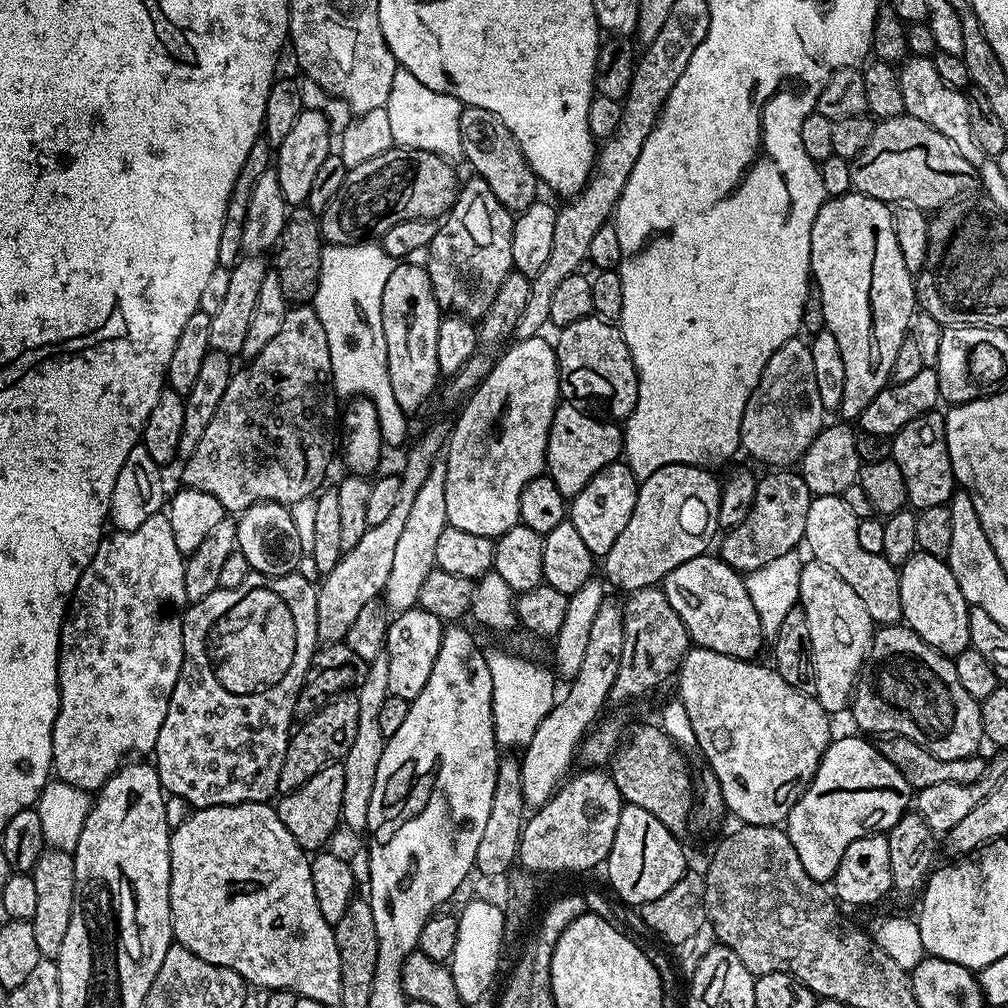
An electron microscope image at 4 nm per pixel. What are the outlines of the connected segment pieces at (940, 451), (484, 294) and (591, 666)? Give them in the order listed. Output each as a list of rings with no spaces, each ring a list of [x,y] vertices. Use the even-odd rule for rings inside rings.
[[[933,410],[906,422],[902,430],[891,437],[891,459],[902,470],[902,479],[906,482],[908,504],[913,509],[942,506],[951,501],[953,492],[957,491],[956,476],[952,473],[950,450],[946,446],[946,426],[944,416]]]
[[[473,175],[471,179],[459,185],[452,211],[443,217],[428,244],[426,267],[441,309],[476,322],[490,310],[498,286],[514,271],[510,258],[514,216],[494,198],[494,190],[486,186],[481,176]]]
[[[605,598],[594,622],[590,626],[590,639],[586,646],[586,655],[582,658],[582,668],[567,685],[568,693],[561,695],[552,705],[546,718],[538,722],[534,734],[528,744],[523,745],[520,762],[520,781],[522,782],[522,798],[529,809],[541,808],[550,799],[558,785],[569,775],[568,767],[578,756],[578,749],[590,729],[601,719],[600,711],[608,704],[610,686],[614,686],[614,678],[618,678],[618,666],[622,666],[622,638],[624,637],[624,610],[619,603],[615,604],[612,598]]]

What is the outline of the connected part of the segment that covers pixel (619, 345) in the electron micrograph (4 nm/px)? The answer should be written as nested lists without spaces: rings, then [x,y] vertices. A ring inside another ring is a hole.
[[[593,314],[578,322],[570,322],[570,326],[559,329],[558,335],[560,337],[555,337],[554,347],[556,365],[560,367],[561,393],[577,401],[605,400],[617,421],[627,421],[638,402],[638,378],[619,327]]]

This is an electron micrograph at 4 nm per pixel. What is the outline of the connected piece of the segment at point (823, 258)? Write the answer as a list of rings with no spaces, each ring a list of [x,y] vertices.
[[[848,190],[845,196],[825,199],[824,205],[814,218],[810,234],[811,279],[820,292],[827,335],[832,335],[840,351],[840,368],[844,371],[844,385],[840,388],[840,412],[845,421],[860,417],[862,410],[874,402],[874,398],[888,387],[892,379],[894,358],[904,340],[909,339],[914,317],[918,312],[916,282],[906,268],[899,250],[898,234],[895,233],[894,212],[885,201],[875,200],[866,194]]]

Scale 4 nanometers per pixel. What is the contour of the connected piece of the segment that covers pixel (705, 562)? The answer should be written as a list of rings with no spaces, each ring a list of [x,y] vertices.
[[[705,554],[698,558],[690,558],[690,562],[682,562],[662,581],[662,587],[666,594],[666,602],[674,606],[674,614],[682,618],[682,622],[688,631],[688,639],[695,647],[714,650],[718,654],[733,656],[739,660],[752,660],[760,652],[760,647],[766,643],[766,637],[762,630],[762,622],[758,618],[758,610],[754,610],[754,602],[750,602],[750,594],[744,585],[745,577],[735,572],[725,560],[716,554]]]

